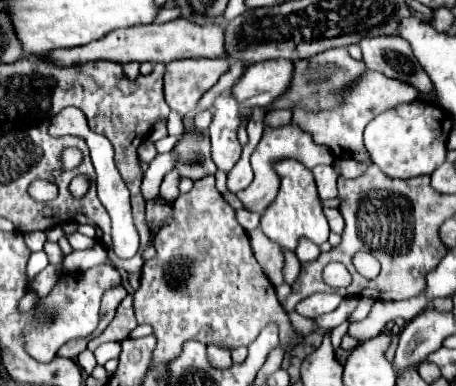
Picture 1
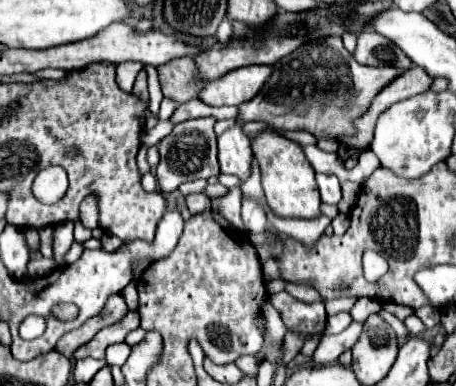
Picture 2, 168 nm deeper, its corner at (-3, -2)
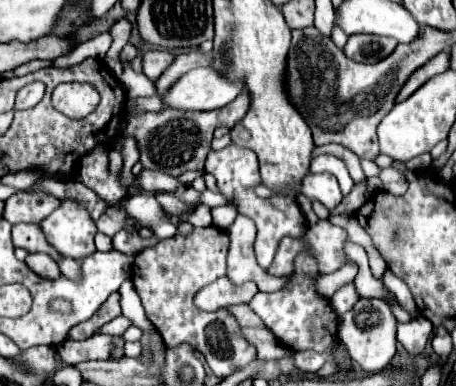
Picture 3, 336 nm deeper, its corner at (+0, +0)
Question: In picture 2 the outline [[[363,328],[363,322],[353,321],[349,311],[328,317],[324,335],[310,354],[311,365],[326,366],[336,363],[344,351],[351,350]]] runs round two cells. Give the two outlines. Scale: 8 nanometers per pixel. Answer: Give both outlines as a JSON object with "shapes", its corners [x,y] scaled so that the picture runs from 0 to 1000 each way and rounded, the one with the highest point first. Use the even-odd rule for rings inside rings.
{"shapes":[[[[765,806],[737,811],[737,816],[719,821],[711,868],[732,868],[748,863],[752,855],[761,852],[772,834],[774,826]]],[[[774,832],[761,852],[732,868],[706,868],[700,894],[680,917],[682,946],[715,948],[737,940],[754,909],[770,907],[796,850],[796,834]]]]}

